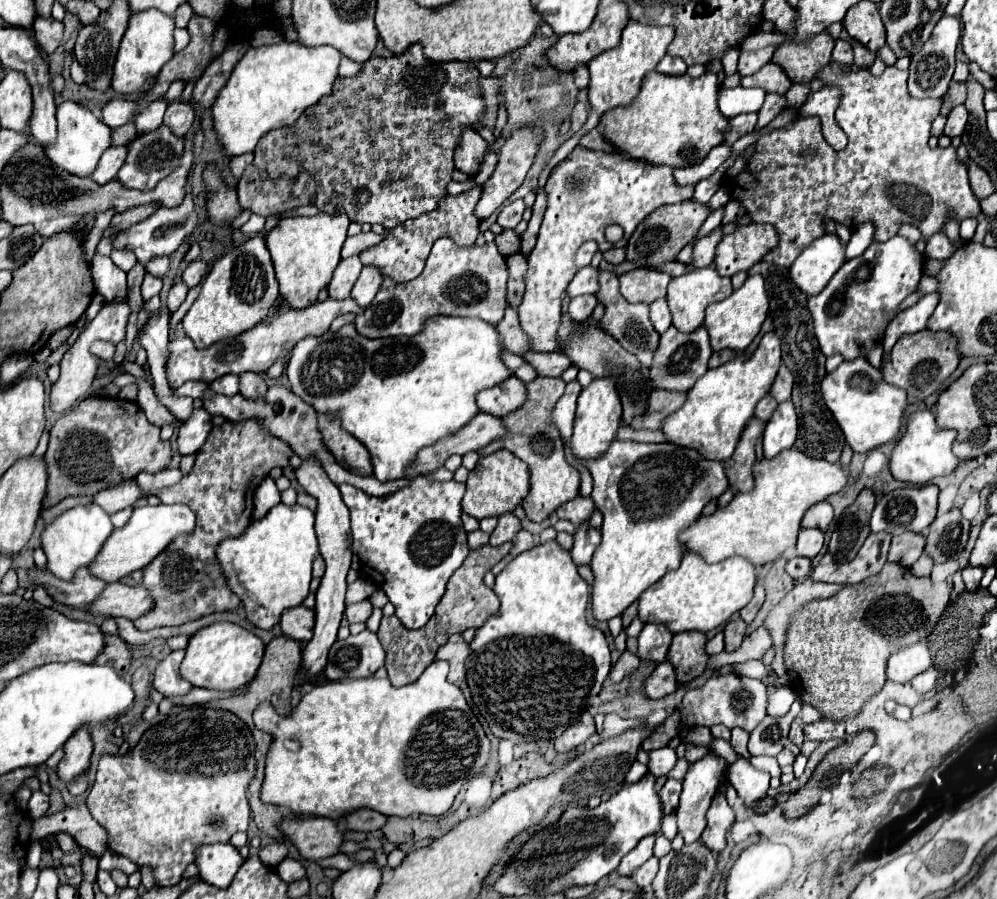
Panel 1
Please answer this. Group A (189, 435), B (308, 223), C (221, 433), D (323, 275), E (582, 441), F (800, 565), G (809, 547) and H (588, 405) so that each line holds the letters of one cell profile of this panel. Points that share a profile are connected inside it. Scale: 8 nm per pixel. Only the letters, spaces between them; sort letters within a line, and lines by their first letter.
A
B D
C
E H
F
G

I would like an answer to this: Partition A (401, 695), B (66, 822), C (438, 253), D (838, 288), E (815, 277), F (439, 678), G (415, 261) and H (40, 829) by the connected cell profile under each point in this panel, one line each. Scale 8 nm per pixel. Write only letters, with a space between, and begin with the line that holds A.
A F
B H
C
D
E
G

